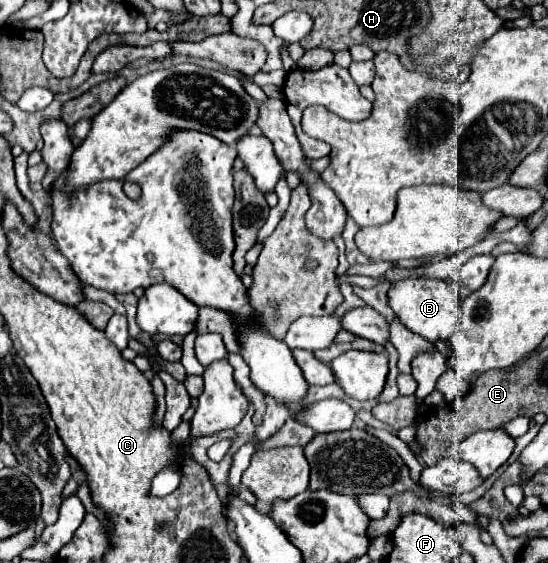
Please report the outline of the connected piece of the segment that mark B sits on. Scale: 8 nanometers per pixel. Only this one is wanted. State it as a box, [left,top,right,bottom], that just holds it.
[387,278,461,342]

